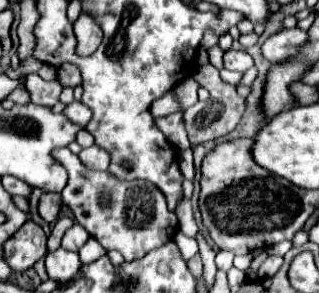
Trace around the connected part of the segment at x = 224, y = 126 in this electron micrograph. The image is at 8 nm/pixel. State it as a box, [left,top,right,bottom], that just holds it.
[184,63,246,145]

